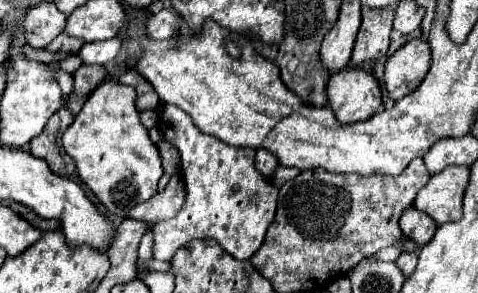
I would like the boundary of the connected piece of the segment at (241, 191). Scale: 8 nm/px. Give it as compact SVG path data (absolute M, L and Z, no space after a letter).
M168 104L160 108L158 128L180 152L186 204L176 218L158 222L152 228L154 260L168 262L180 246L196 238L214 238L234 258L248 260L264 242L264 234L274 220L278 196L278 188L260 178L260 172L254 168L254 150L228 146L214 136L202 134L184 110Z

